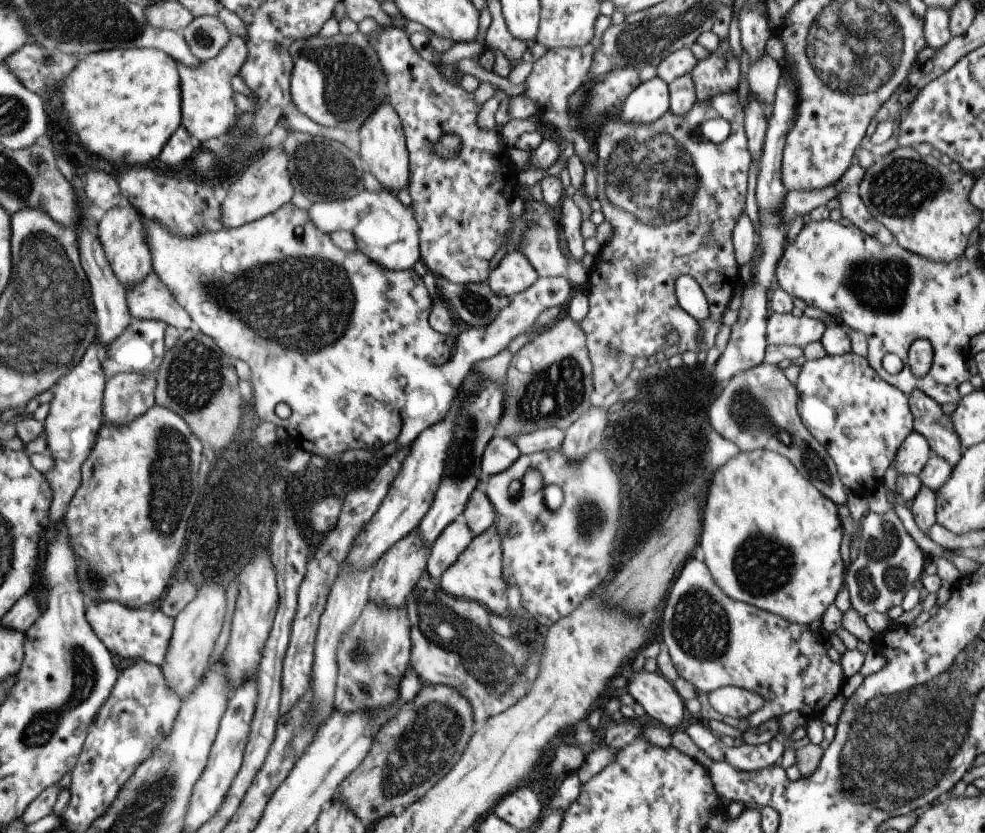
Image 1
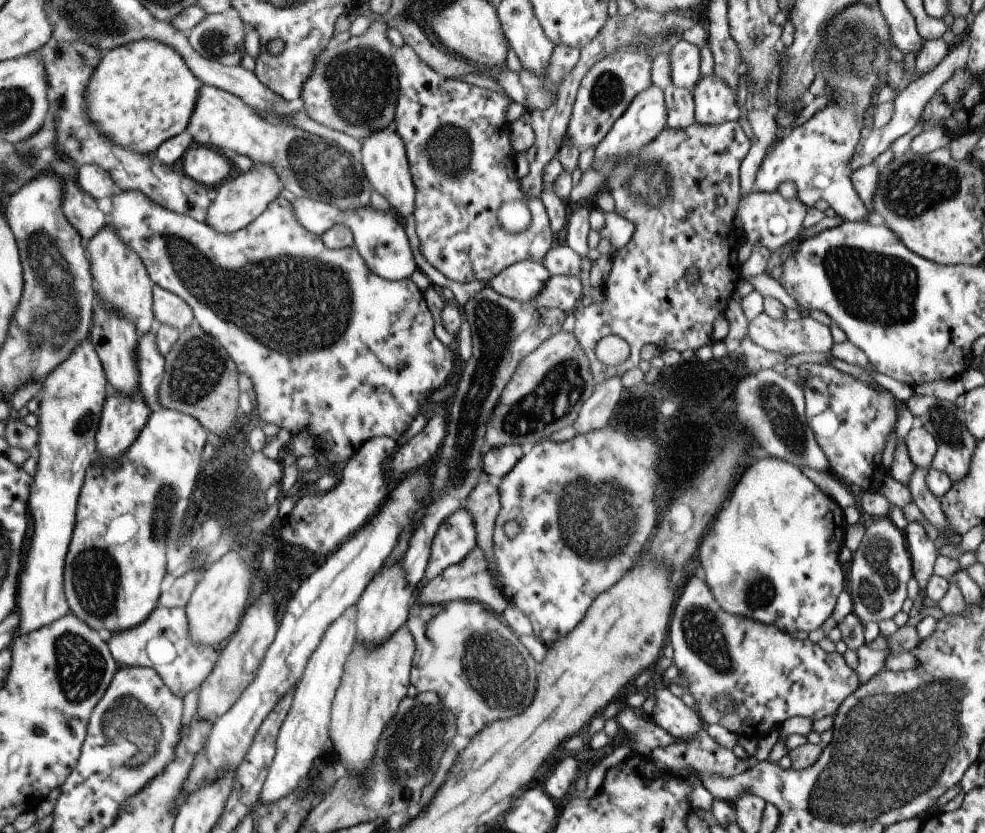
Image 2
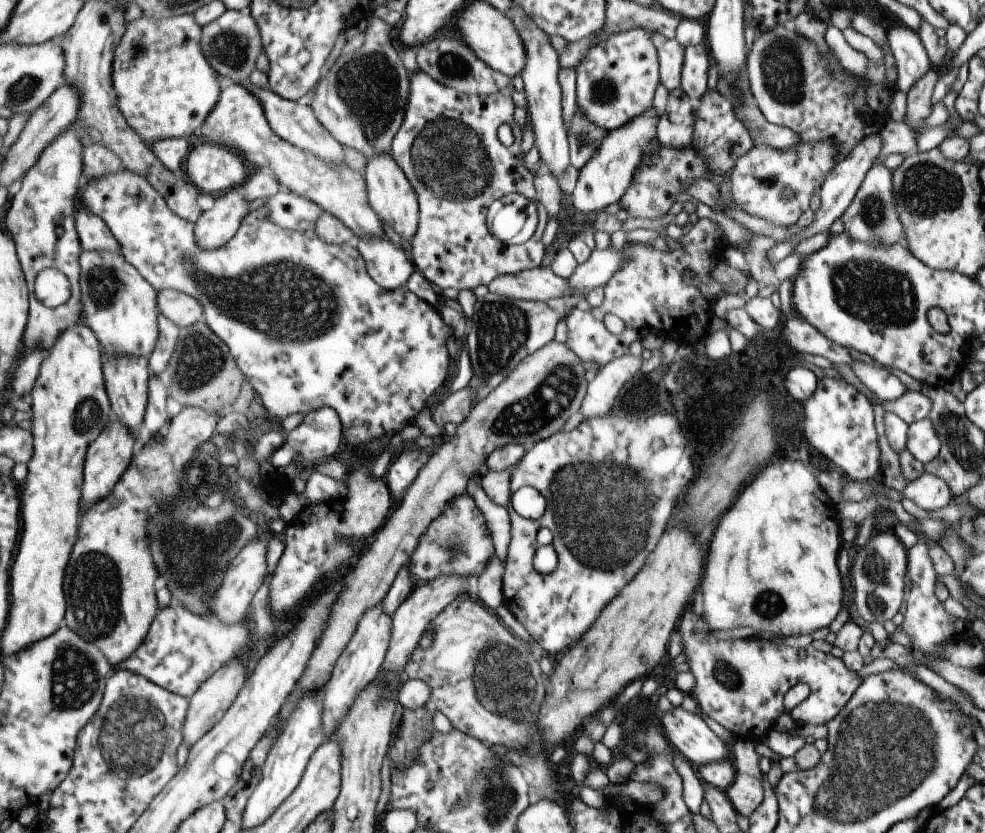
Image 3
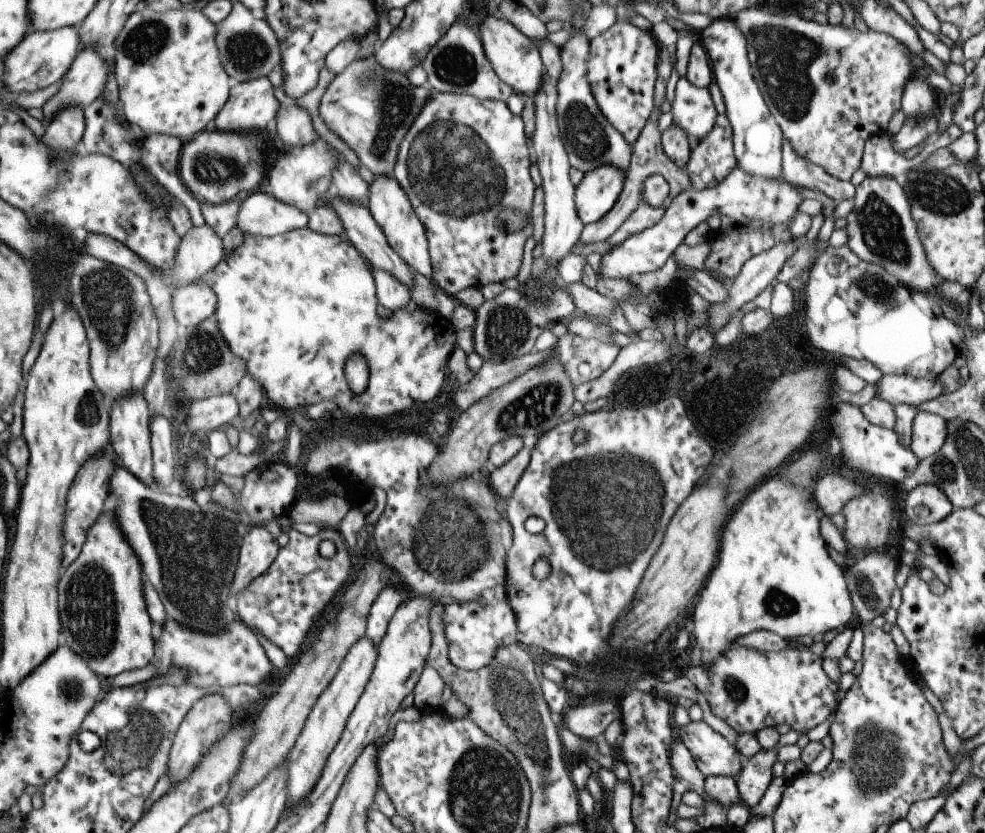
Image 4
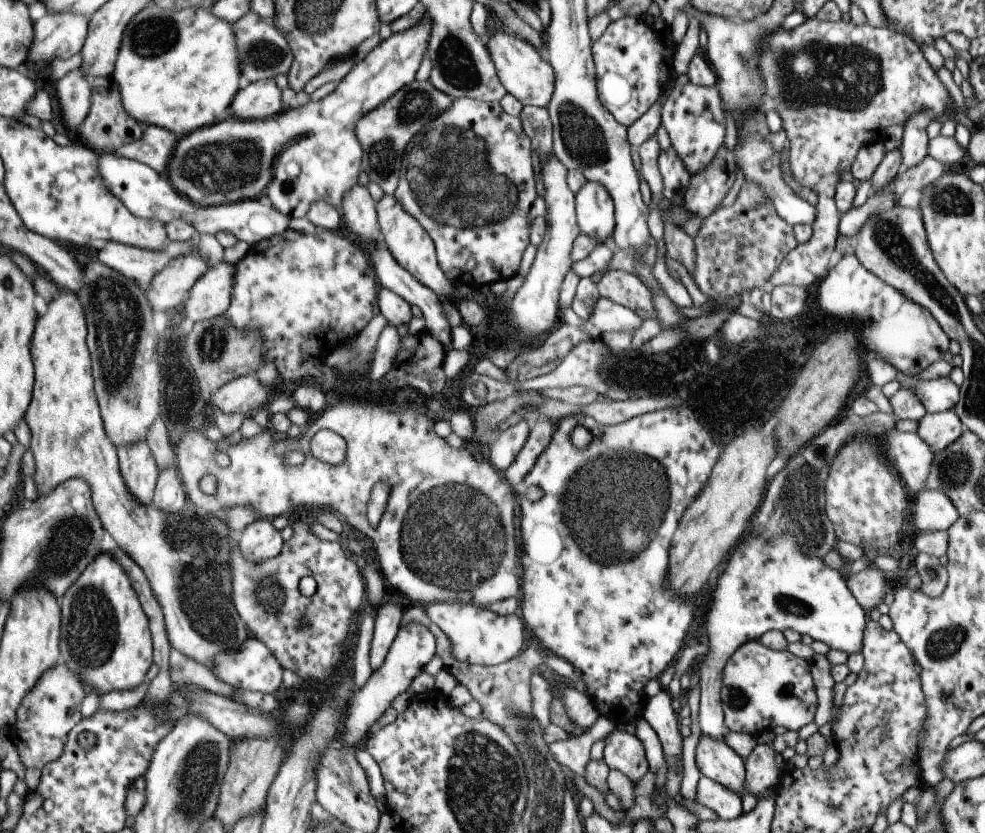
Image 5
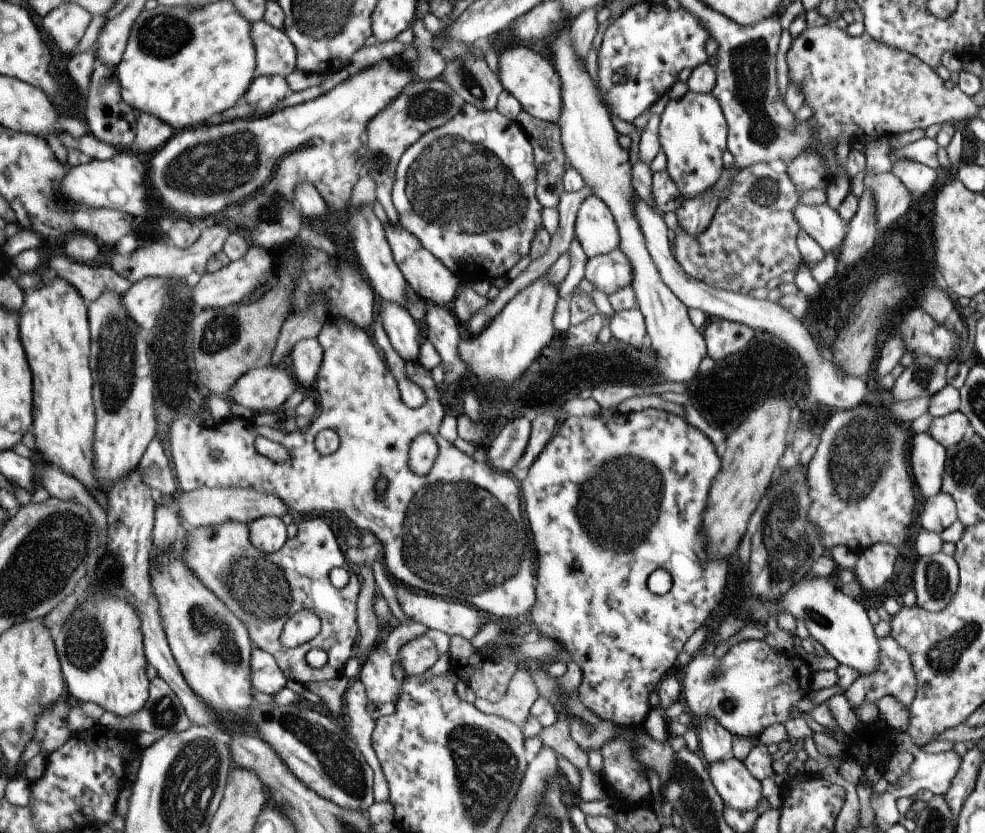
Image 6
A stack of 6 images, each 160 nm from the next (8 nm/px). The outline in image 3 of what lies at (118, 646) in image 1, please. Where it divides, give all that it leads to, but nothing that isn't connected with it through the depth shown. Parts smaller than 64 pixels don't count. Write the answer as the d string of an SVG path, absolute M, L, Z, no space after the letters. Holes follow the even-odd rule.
M173 603L159 610L142 646L133 652L127 660L124 660L120 667L146 676L149 680L155 681L155 684L190 700L201 688L201 685L210 676L213 676L222 664L230 661L233 657L243 656L244 651L251 649L253 645L254 639L246 622L224 625L217 620L198 615L181 603Z

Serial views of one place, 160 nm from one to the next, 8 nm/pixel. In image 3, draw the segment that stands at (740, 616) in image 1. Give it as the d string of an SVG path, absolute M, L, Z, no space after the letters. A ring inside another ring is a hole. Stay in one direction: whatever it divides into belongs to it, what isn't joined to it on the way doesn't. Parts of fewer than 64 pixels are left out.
M691 603L685 608L677 622L676 629L679 633L679 640L682 646L683 656L687 663L689 672L694 676L695 686L692 688L691 695L696 700L698 712L709 716L729 730L732 737L736 740L741 738L749 742L757 743L764 740L766 734L773 728L777 718L784 712L783 694L797 682L804 682L809 686L808 696L790 709L787 714L797 726L806 724L826 724L845 706L851 698L855 689L862 681L855 671L849 670L844 666L842 657L832 656L830 653L823 653L811 645L804 648L792 648L771 640L761 639L760 637L750 637L745 639L717 639L711 636L708 624L701 618L701 614L695 616L691 609Z

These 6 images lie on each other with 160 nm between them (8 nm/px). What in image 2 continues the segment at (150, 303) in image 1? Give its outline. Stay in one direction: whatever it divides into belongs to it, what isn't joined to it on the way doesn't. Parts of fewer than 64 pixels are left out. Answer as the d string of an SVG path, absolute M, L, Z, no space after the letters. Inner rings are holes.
M159 285L154 286L154 313L160 325L171 325L180 332L196 322L191 305L183 297Z

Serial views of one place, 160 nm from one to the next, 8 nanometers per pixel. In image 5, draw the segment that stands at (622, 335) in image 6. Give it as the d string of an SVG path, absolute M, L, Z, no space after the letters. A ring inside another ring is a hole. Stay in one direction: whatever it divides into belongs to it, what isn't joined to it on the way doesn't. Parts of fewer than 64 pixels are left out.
M597 297L586 318L600 332L631 331L639 328L640 318L627 307L614 303L605 297Z

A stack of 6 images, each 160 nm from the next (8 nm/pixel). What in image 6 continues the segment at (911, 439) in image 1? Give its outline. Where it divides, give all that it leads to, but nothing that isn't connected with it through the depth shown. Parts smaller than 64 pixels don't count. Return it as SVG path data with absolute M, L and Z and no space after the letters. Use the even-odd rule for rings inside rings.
M957 410L942 417L931 418L927 434L946 449L961 440L968 426L965 415Z

